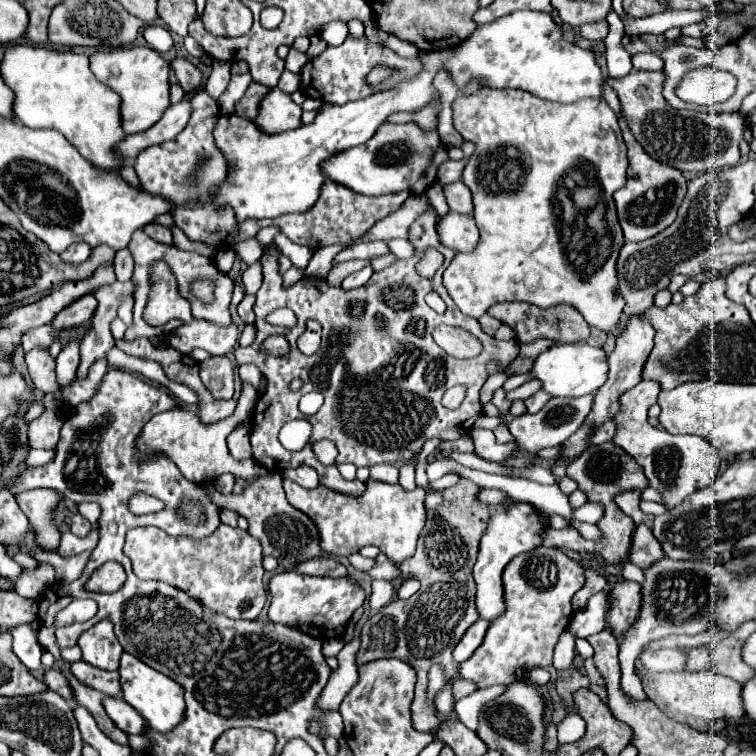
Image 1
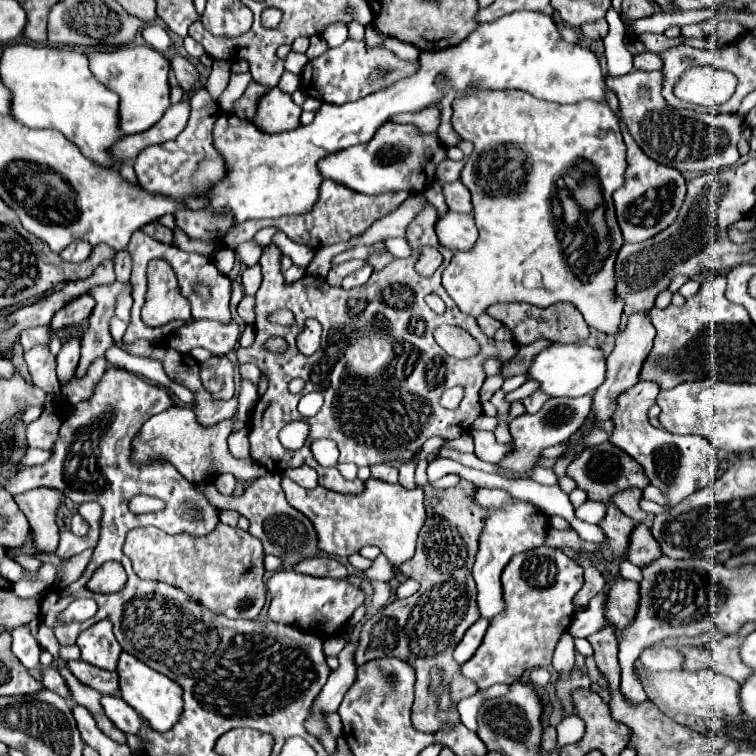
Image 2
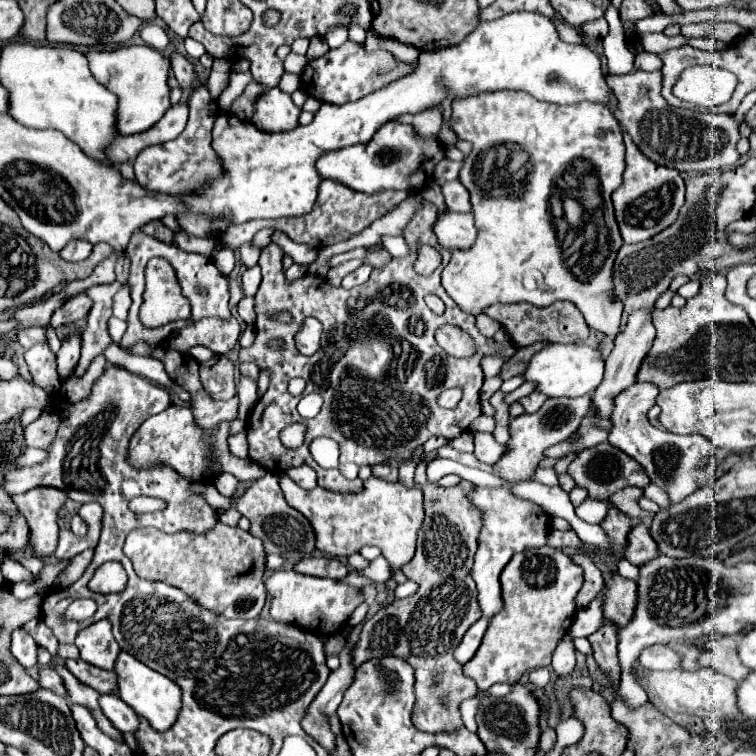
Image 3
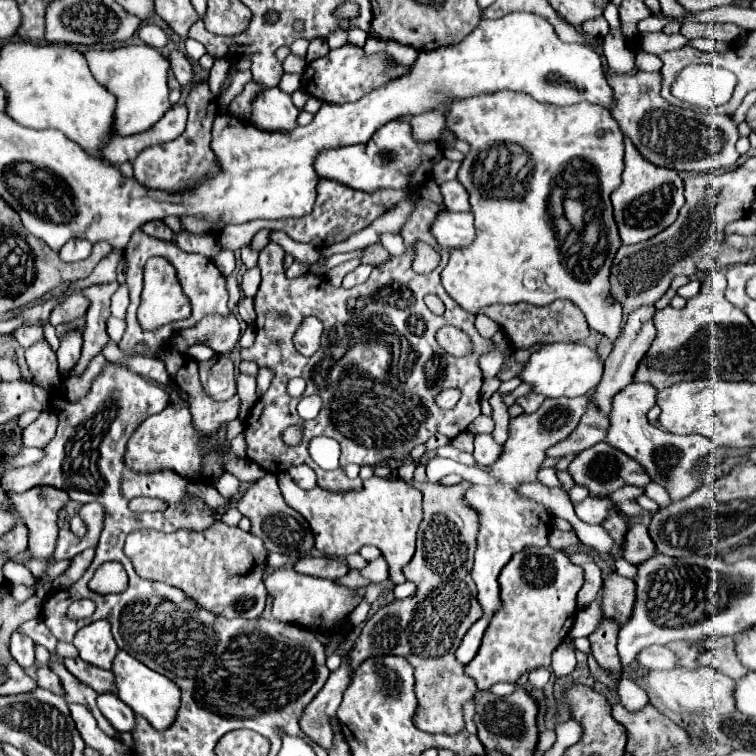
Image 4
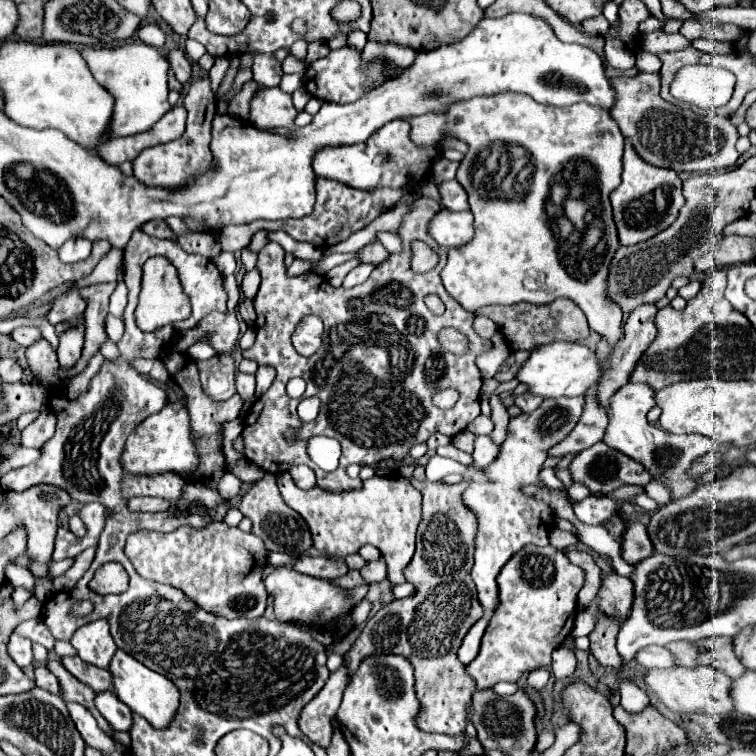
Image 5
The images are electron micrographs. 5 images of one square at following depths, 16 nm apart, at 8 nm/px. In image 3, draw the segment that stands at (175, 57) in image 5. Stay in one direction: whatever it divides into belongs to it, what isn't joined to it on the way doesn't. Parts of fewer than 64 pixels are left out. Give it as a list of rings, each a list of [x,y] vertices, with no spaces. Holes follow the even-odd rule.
[[[174,54],[170,58],[170,64],[172,64],[172,70],[174,70],[176,80],[182,86],[182,90],[192,90],[196,86],[196,82],[198,82],[198,74],[196,74],[194,66],[180,54]]]

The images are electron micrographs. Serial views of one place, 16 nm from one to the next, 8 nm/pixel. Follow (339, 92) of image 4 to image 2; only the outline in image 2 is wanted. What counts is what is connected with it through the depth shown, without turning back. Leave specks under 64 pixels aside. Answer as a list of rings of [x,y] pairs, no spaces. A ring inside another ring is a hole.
[[[348,38],[342,46],[338,48],[328,48],[322,56],[310,60],[302,74],[300,74],[300,90],[310,96],[310,98],[318,98],[322,102],[328,104],[346,104],[352,100],[360,100],[372,92],[384,90],[392,84],[396,84],[398,80],[410,78],[420,70],[420,60],[402,60],[396,54],[392,54],[390,50],[384,48],[368,48],[364,40],[352,40]],[[306,68],[310,70],[310,76],[306,76]],[[376,68],[384,68],[390,70],[390,74],[386,78],[382,78],[380,82],[370,82],[368,76],[372,70]]]

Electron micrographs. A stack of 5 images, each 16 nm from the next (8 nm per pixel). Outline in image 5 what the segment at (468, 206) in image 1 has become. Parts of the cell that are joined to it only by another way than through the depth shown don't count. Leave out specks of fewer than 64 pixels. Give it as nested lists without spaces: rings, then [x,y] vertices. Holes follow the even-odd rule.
[[[450,180],[440,184],[440,194],[442,194],[442,206],[452,210],[452,212],[462,212],[462,210],[470,210],[468,206],[468,194],[462,188],[462,184],[458,180]]]

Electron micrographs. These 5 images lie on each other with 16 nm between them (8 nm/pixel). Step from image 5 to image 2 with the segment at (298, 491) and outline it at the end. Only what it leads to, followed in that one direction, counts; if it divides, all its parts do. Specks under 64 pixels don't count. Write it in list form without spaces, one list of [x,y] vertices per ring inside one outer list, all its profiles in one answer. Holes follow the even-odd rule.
[[[282,478],[282,488],[288,504],[296,510],[304,512],[318,532],[320,550],[328,556],[350,556],[358,552],[362,546],[378,546],[386,558],[400,568],[406,560],[414,556],[418,534],[426,520],[424,510],[424,490],[414,488],[406,490],[400,484],[384,484],[382,480],[366,480],[366,490],[358,496],[340,494],[326,490],[324,486],[316,486],[314,490],[306,490],[296,482]]]

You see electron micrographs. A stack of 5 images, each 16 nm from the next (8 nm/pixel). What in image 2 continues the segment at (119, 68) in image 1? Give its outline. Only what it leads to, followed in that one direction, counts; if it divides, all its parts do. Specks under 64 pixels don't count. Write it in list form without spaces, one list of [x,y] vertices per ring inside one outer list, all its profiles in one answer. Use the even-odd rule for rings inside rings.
[[[124,46],[114,52],[92,52],[88,60],[92,74],[120,96],[120,128],[124,128],[124,134],[144,132],[162,118],[170,106],[170,62],[166,66],[160,52],[148,46]]]

